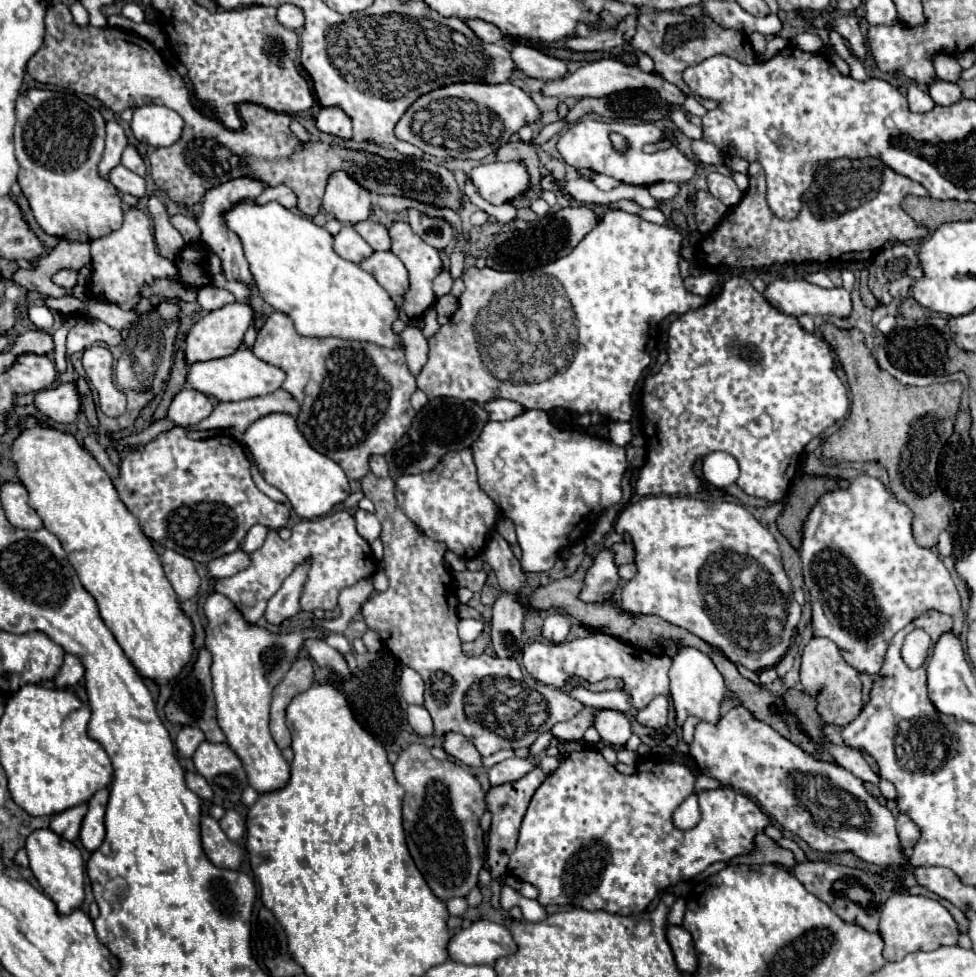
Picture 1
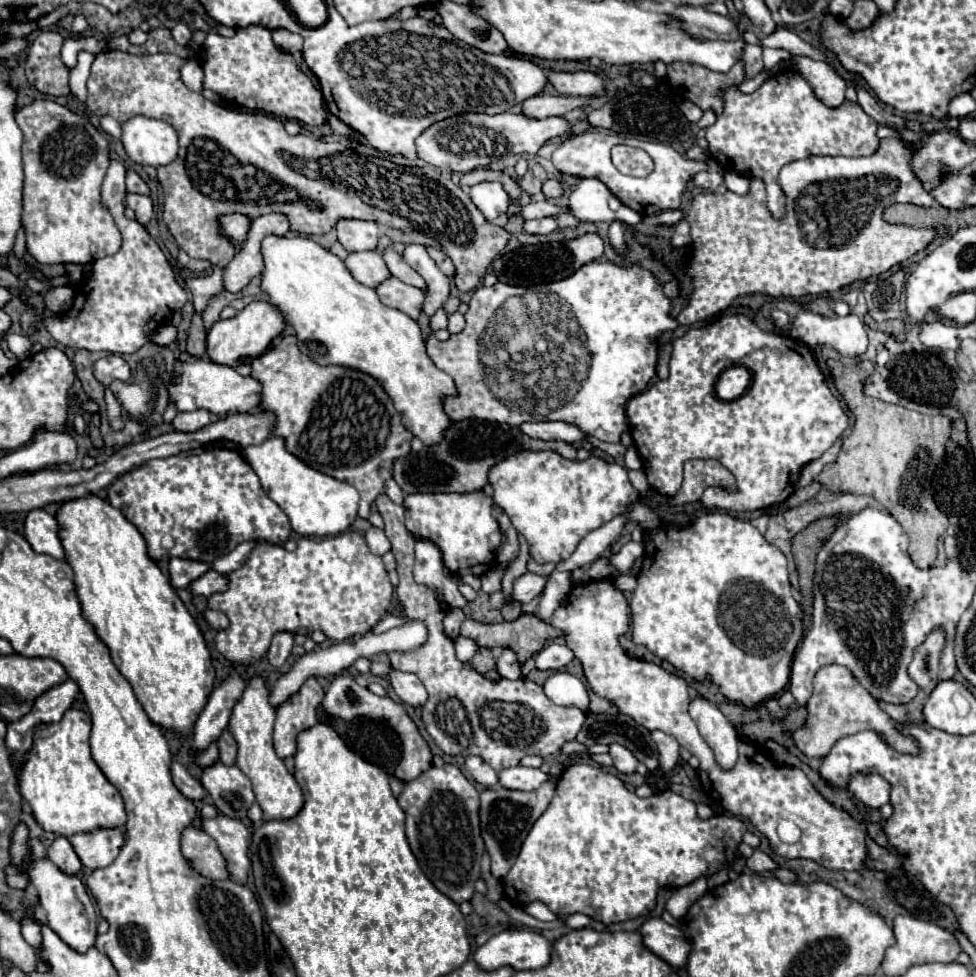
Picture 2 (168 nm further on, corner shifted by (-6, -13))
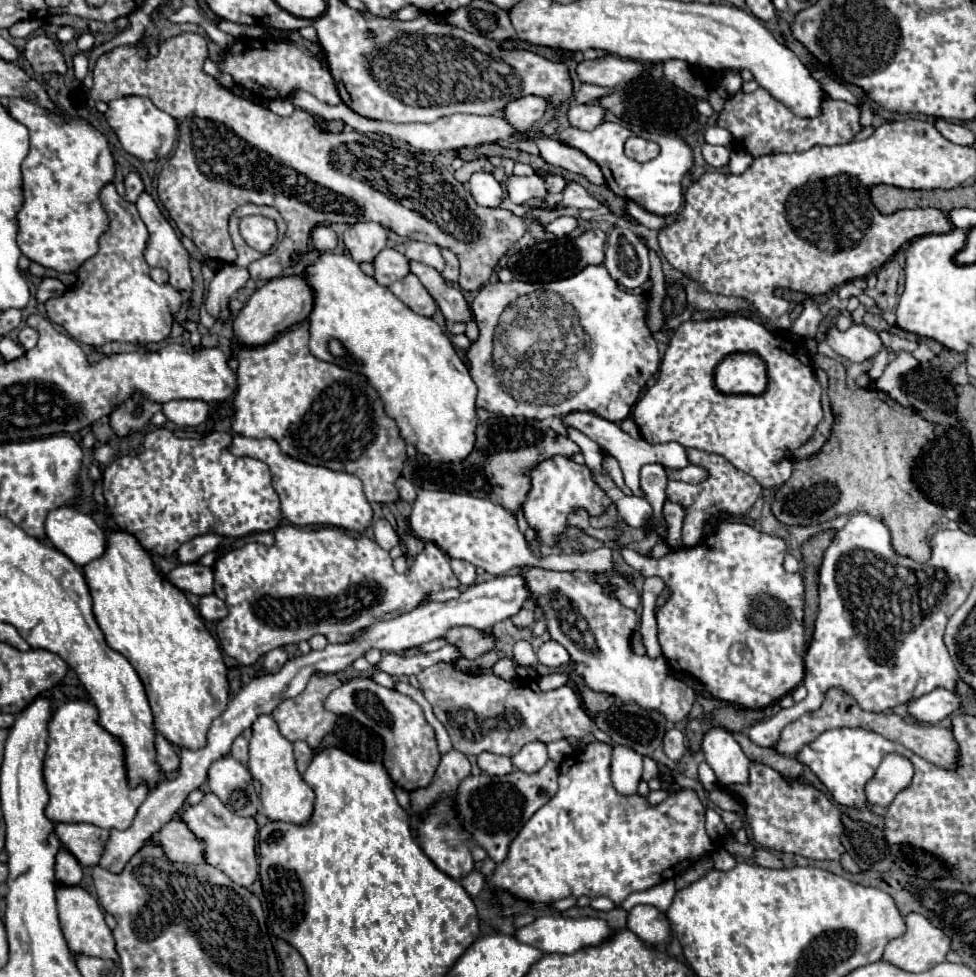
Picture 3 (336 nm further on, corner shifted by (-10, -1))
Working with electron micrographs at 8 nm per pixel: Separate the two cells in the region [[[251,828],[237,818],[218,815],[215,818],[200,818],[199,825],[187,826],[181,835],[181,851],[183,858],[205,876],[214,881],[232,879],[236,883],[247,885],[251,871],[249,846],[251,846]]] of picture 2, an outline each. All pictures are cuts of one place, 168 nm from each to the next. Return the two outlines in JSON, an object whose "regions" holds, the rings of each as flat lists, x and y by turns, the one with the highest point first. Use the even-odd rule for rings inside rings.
{"regions":[[[218,815,215,818,200,818,199,825,214,838,220,852,227,861,230,872,229,879,236,883,247,885,248,874,251,871,249,846,251,846,251,828,237,818]],[[198,824,187,826,181,835,181,851,183,858,205,876,214,881,229,879,226,858,218,848,218,844]]]}

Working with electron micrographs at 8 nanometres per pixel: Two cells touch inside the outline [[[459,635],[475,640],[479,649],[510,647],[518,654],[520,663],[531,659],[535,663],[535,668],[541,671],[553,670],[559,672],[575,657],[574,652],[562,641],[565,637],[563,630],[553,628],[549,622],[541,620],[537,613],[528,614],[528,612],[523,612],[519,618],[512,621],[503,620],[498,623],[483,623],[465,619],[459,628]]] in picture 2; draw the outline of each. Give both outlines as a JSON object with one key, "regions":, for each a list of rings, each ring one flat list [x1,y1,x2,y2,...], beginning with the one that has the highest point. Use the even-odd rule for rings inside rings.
{"regions":[[[523,612,523,614,520,614,519,618,512,621,503,620,498,623,483,623,465,619,459,628,459,635,475,640,478,643,479,649,510,647,518,654,520,663,530,660,533,655,538,653,539,650,542,650,548,642,553,642,555,640,562,641,565,637,563,630,553,628,549,622,541,620,537,613,528,614,528,612]],[[555,640,548,642,542,650,533,655,531,660,535,663,535,668,541,671,553,670,559,672,574,657,574,652,566,646,564,641]]]}

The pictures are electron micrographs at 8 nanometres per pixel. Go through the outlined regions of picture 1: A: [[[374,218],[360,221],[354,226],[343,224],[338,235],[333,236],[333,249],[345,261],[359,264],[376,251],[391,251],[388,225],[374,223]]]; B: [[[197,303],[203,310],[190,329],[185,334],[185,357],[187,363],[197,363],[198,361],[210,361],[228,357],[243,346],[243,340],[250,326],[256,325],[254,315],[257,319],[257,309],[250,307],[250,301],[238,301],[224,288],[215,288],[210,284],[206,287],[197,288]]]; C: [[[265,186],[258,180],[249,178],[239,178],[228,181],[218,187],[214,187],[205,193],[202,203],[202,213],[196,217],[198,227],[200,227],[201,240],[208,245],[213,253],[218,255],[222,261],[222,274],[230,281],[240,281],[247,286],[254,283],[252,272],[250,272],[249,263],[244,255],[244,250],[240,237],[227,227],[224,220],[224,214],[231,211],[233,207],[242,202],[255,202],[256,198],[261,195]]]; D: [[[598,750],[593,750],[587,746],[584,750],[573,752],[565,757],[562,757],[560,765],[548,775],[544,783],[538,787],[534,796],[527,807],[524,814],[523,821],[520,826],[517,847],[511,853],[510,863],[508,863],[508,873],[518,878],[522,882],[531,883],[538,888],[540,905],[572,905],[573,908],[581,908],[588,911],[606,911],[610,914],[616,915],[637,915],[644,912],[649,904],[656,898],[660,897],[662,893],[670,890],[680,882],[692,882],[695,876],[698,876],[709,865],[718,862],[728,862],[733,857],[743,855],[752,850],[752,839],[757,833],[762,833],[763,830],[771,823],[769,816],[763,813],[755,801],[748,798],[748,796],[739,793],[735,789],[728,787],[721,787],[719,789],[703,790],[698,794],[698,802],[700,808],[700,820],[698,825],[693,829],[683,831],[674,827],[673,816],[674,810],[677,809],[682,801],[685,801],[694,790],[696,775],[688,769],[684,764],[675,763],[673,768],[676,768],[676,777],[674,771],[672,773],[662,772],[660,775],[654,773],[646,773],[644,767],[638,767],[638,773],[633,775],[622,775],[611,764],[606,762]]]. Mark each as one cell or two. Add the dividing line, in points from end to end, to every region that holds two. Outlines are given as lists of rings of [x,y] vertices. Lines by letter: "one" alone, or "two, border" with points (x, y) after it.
A: two, border (354, 226), (353, 228), (374, 251)
B: two, border (237, 300), (220, 306), (203, 313)
C: one
D: one

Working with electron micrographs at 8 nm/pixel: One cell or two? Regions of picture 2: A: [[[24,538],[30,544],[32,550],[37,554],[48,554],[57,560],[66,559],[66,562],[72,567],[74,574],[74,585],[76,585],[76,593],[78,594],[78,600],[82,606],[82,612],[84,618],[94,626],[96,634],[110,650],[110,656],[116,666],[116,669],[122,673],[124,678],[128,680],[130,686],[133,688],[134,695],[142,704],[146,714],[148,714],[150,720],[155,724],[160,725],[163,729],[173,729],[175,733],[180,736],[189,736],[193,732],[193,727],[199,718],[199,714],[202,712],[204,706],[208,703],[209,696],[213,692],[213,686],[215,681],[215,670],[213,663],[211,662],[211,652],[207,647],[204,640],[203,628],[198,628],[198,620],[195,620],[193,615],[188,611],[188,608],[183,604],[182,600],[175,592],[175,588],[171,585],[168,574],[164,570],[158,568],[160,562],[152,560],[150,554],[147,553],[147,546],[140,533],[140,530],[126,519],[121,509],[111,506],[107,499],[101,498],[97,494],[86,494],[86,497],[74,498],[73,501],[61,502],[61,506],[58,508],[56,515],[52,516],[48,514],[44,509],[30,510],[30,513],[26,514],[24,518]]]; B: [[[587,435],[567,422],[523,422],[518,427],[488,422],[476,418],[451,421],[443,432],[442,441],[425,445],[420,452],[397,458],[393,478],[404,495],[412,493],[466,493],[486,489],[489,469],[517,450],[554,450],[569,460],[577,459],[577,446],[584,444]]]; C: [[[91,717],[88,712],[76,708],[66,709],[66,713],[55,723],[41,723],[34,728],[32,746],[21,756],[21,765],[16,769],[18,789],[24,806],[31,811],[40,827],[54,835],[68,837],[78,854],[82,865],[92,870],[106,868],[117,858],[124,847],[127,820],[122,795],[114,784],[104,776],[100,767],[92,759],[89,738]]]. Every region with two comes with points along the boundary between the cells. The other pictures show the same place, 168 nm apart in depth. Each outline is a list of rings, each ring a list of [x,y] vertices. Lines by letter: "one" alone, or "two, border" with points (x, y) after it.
A: two, border (55, 516), (57, 536), (63, 548), (65, 558)
B: two, border (516, 427), (530, 437), (569, 441), (576, 446)
C: two, border (123, 826), (120, 824), (111, 827), (95, 827), (89, 831), (79, 831), (68, 837)

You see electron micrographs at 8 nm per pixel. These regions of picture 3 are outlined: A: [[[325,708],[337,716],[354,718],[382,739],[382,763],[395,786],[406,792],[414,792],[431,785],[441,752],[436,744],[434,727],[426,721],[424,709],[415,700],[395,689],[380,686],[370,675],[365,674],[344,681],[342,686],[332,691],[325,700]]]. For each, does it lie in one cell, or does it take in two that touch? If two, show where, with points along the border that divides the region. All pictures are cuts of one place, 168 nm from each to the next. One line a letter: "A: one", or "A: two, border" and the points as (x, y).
A: one

